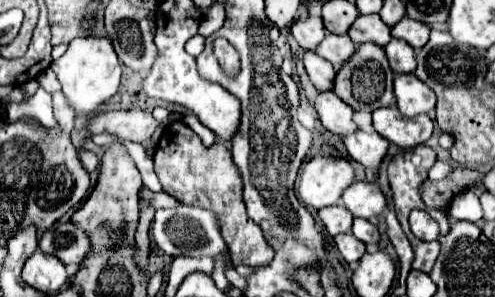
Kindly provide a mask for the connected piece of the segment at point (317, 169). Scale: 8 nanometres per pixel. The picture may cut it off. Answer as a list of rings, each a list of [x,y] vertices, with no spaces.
[[[316,155],[304,163],[298,177],[298,193],[304,205],[322,209],[340,203],[342,191],[354,181],[348,159]]]

